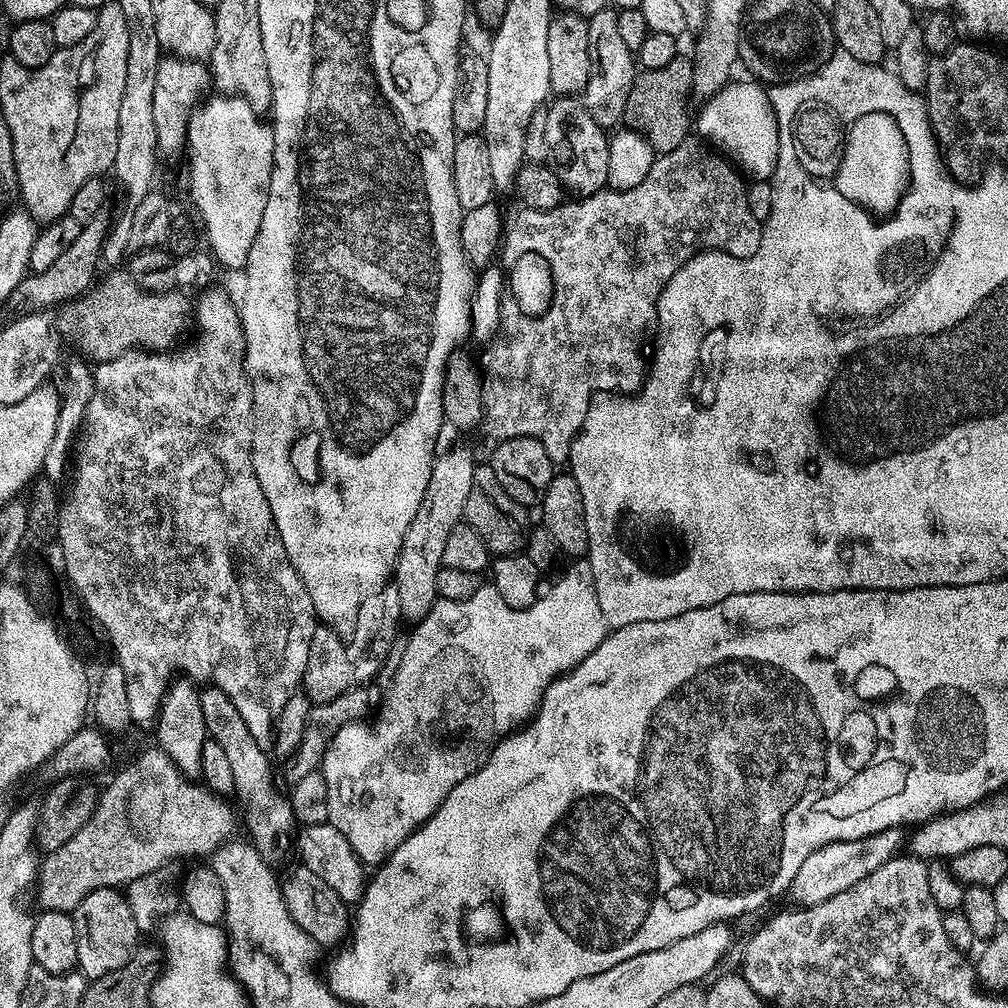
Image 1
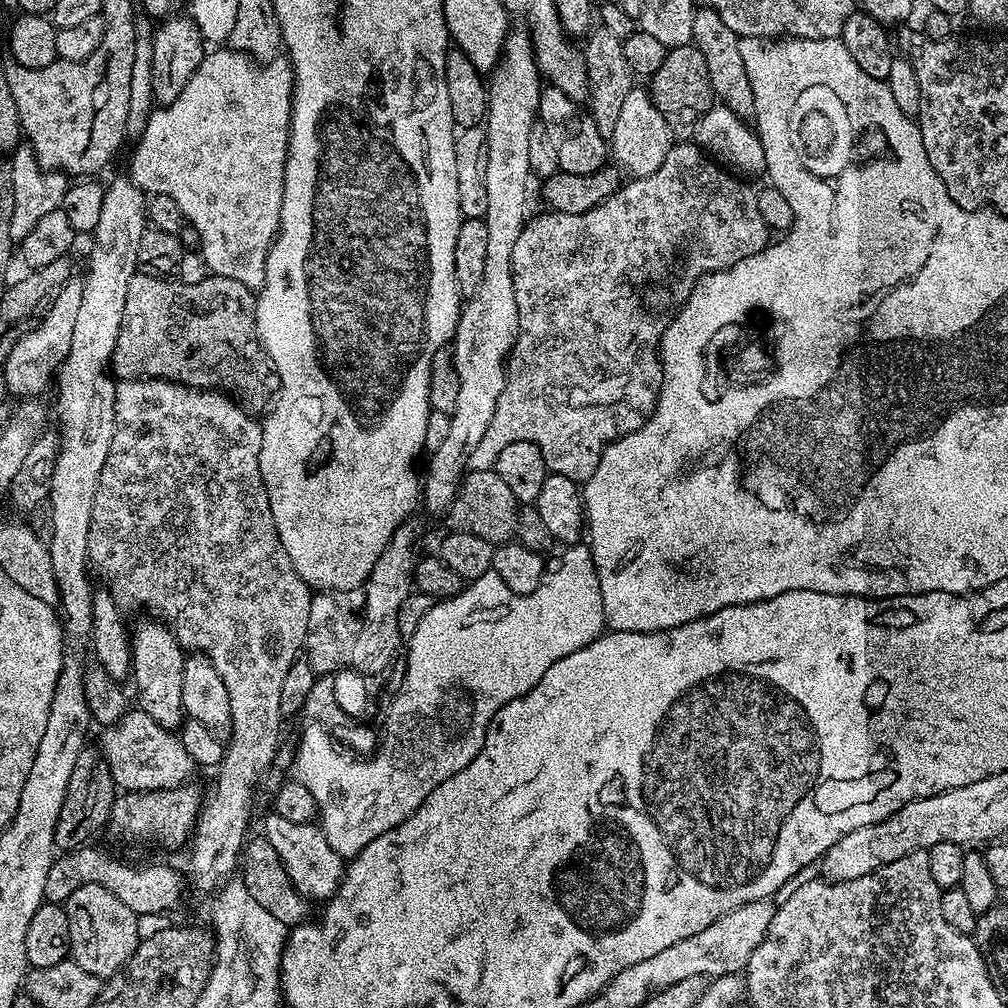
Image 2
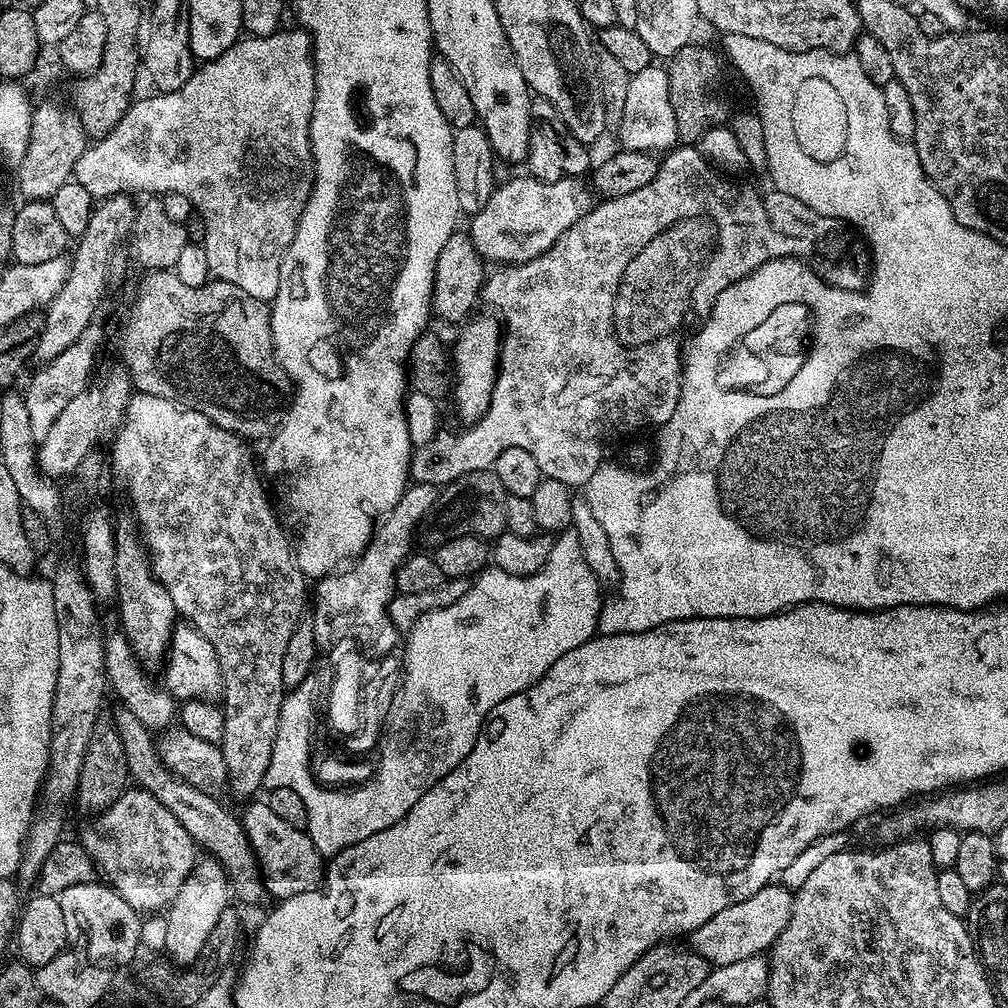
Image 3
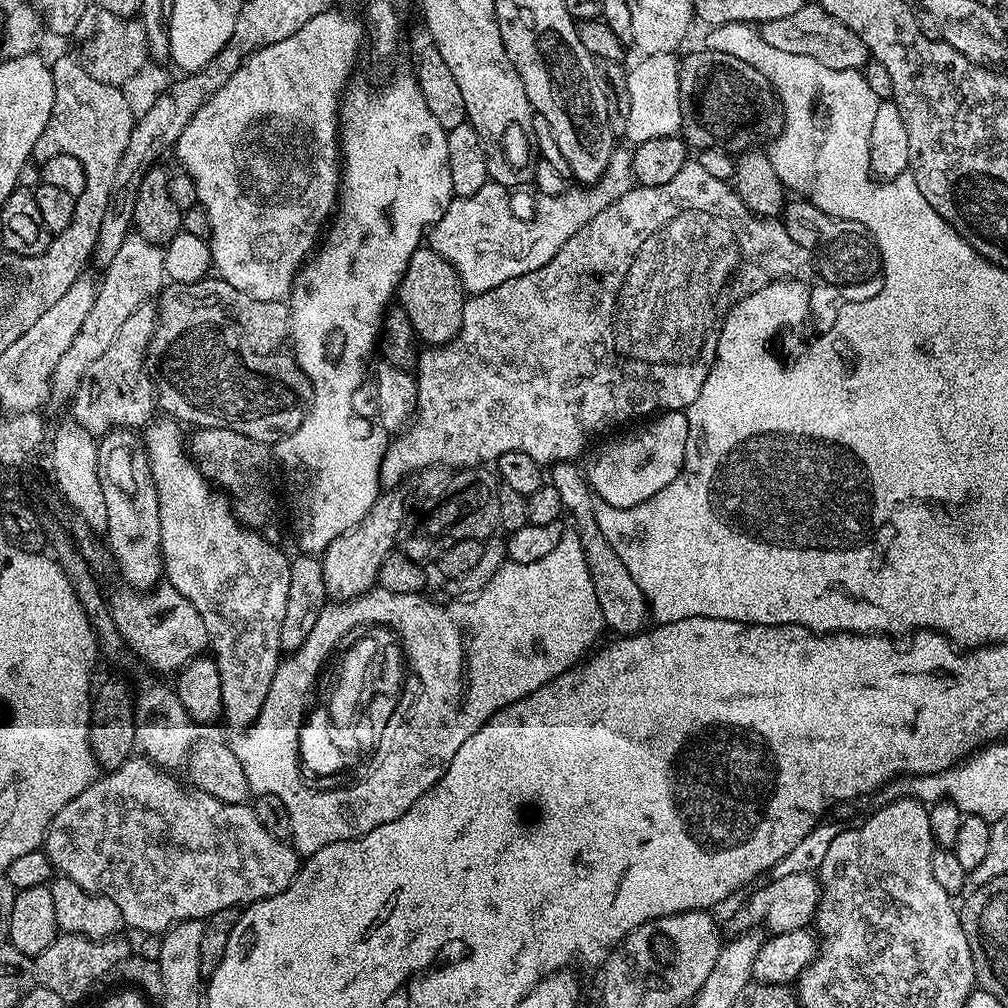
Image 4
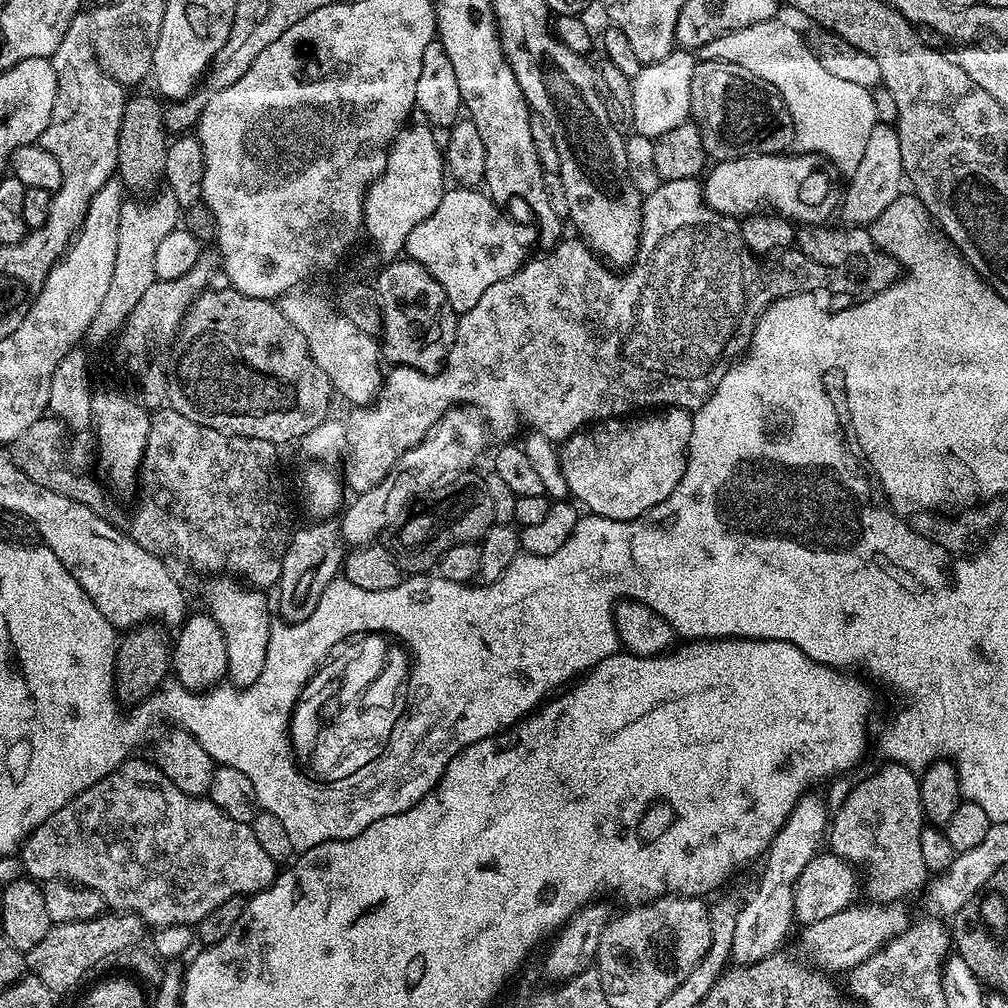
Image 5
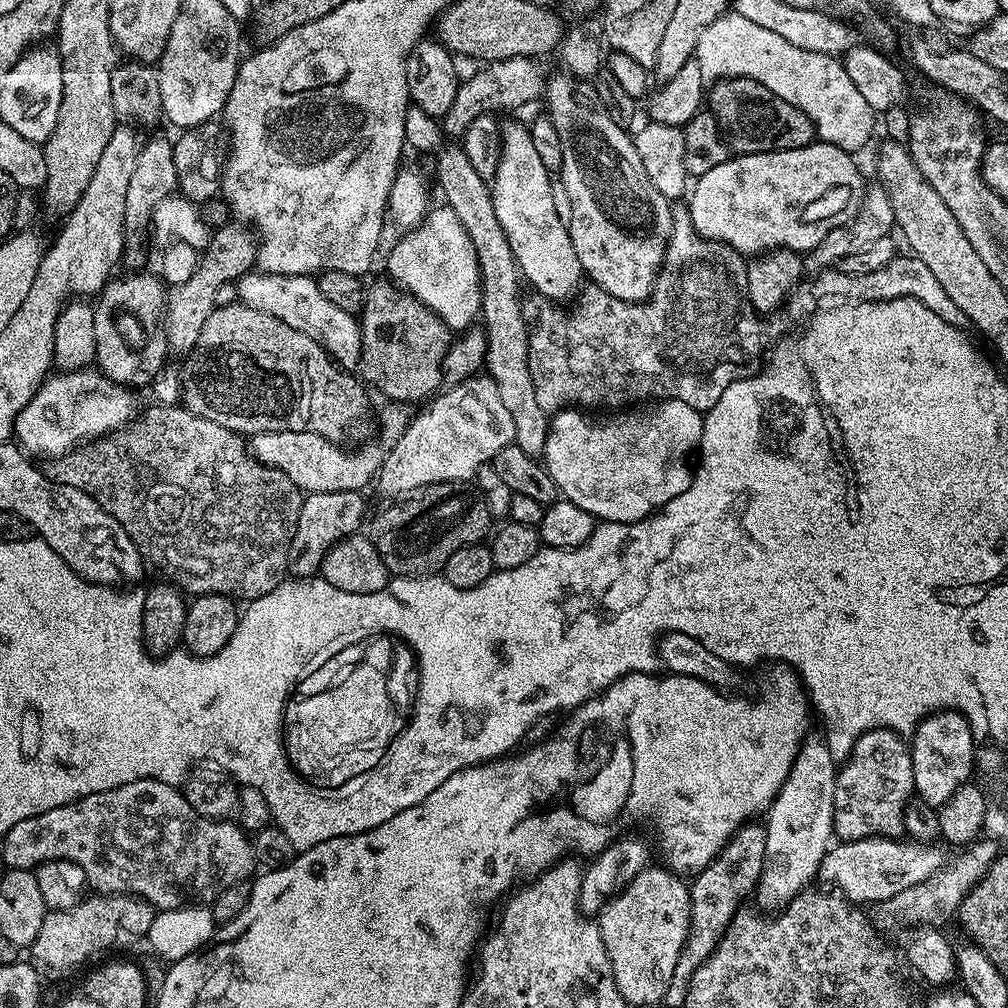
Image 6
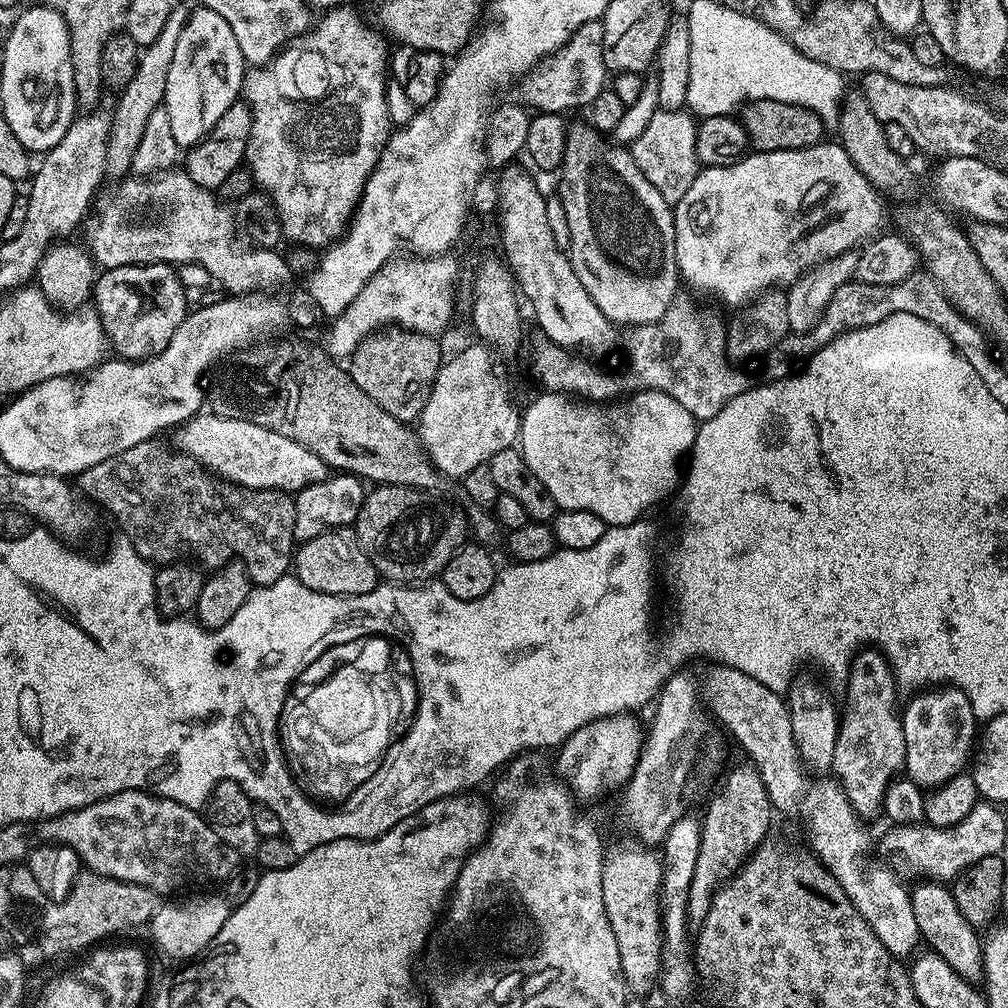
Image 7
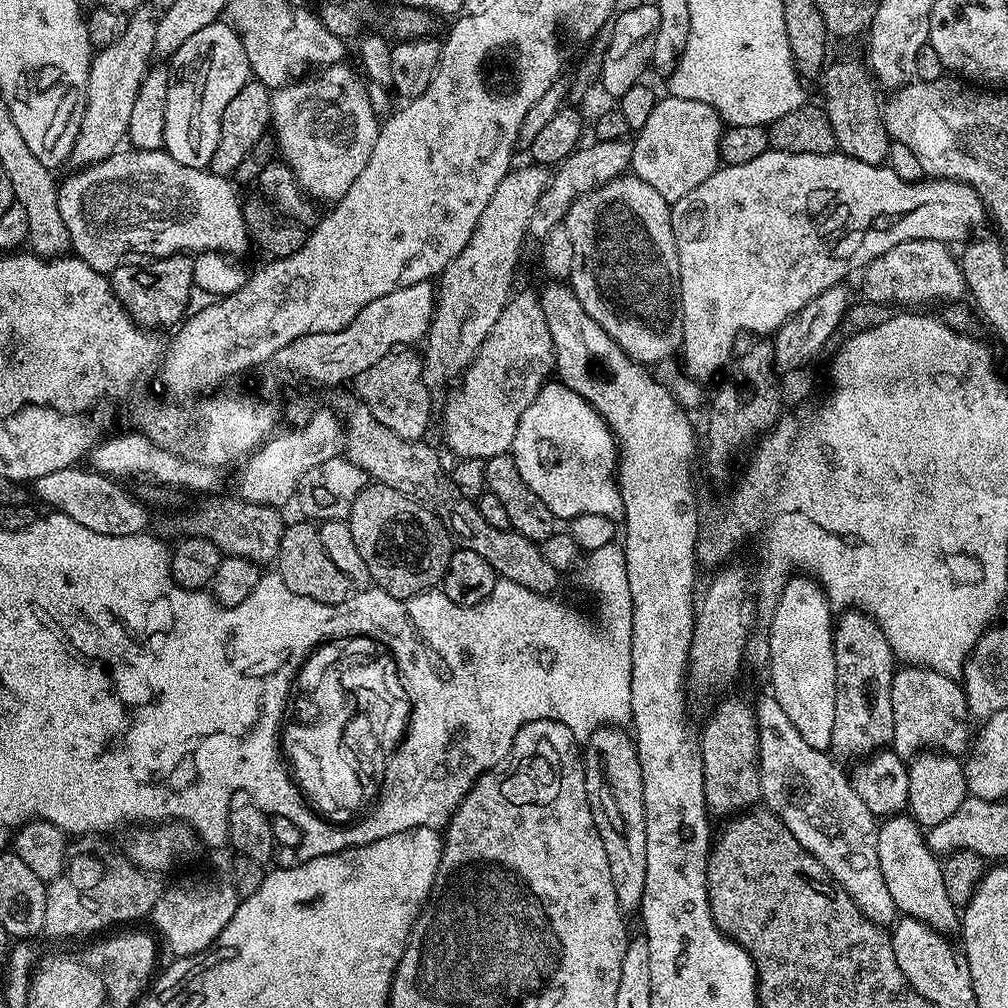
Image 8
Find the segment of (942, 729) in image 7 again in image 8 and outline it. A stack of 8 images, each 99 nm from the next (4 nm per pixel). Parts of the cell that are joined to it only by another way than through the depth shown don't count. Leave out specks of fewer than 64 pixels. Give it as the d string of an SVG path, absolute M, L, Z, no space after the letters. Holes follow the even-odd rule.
M900 666L897 667L894 678L892 679L892 701L894 702L894 738L892 739L890 748L891 751L897 752L905 762L911 762L921 755L925 750L935 750L941 754L959 757L960 752L967 753L970 748L970 738L968 740L968 724L964 719L969 719L968 699L964 693L963 687L953 677L943 676L941 672L935 672L932 668L918 668L915 666Z

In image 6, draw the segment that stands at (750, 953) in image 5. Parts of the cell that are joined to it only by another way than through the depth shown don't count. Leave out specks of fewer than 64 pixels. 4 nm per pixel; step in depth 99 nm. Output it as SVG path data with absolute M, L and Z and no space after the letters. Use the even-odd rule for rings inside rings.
M813 738L805 739L804 743L801 744L800 749L798 750L798 754L796 755L794 766L790 770L790 774L786 778L786 782L782 786L782 790L779 792L778 795L776 795L775 800L773 800L771 806L768 808L766 813L766 823L764 824L764 833L766 834L766 858L764 859L764 865L762 866L760 881L756 883L754 900L757 900L757 902L761 904L761 906L759 905L759 907L768 914L775 914L779 912L780 909L786 907L789 902L791 902L791 900L793 900L793 898L797 896L798 893L805 891L805 889L807 889L809 885L811 885L808 884L811 882L811 880L815 881L817 879L822 858L828 852L828 849L834 840L832 827L834 826L834 790L836 789L836 773L838 771L838 762L830 754L827 743L825 743L823 739L812 739Z

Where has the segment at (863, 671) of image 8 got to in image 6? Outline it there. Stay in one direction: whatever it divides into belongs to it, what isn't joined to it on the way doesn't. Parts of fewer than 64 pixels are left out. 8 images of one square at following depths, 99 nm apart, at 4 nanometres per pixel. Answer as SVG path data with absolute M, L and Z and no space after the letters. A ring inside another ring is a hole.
M889 728L863 732L852 744L852 754L839 765L834 790L835 839L865 840L868 836L899 837L904 832L904 805L914 796L912 753L905 737Z

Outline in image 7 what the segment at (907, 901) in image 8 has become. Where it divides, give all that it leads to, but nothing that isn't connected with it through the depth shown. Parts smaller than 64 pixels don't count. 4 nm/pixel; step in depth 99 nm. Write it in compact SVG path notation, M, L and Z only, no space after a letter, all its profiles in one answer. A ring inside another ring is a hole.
M920 882L917 888L911 889L914 906L914 922L918 922L920 939L931 951L947 962L954 974L962 974L962 978L976 982L984 975L984 947L982 936L977 925L966 922L962 918L962 910L958 910L958 902L954 902L951 887L940 882Z

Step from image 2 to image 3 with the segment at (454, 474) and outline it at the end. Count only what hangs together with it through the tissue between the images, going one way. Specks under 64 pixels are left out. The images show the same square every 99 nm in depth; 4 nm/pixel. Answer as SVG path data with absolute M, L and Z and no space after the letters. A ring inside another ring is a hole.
M477 315L469 319L459 329L461 332L456 345L450 348L450 364L454 369L454 392L456 388L456 412L468 426L481 420L490 406L490 398L496 385L496 370L500 367L502 324L495 315L487 315L480 317Z

